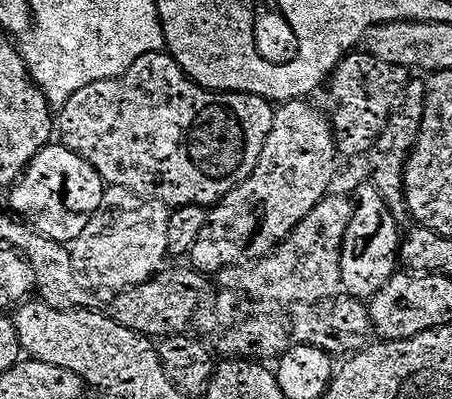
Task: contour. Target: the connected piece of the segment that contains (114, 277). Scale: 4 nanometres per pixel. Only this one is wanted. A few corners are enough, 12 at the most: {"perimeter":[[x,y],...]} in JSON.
{"perimeter":[[108,186],[75,239],[115,289],[168,258],[171,212]]}

